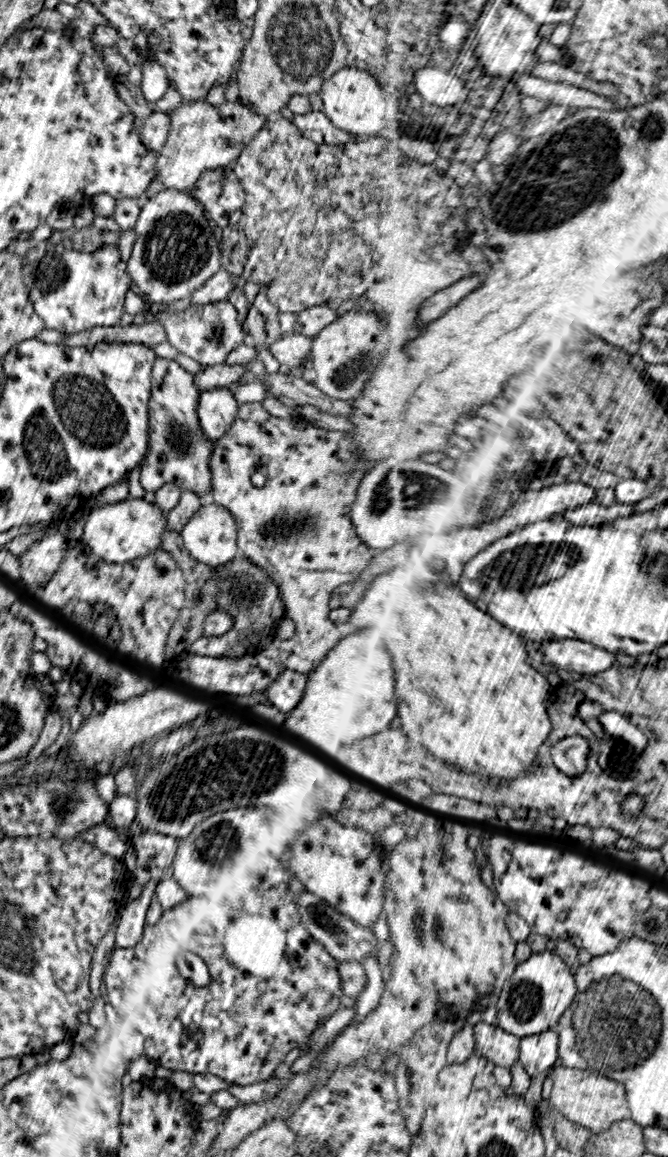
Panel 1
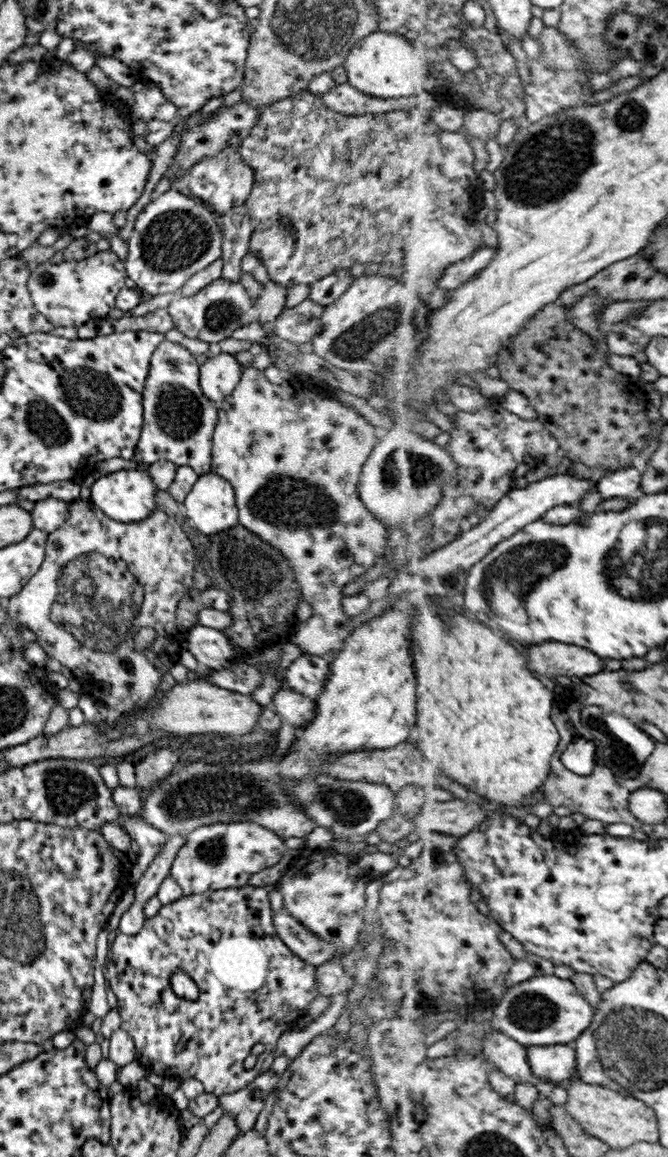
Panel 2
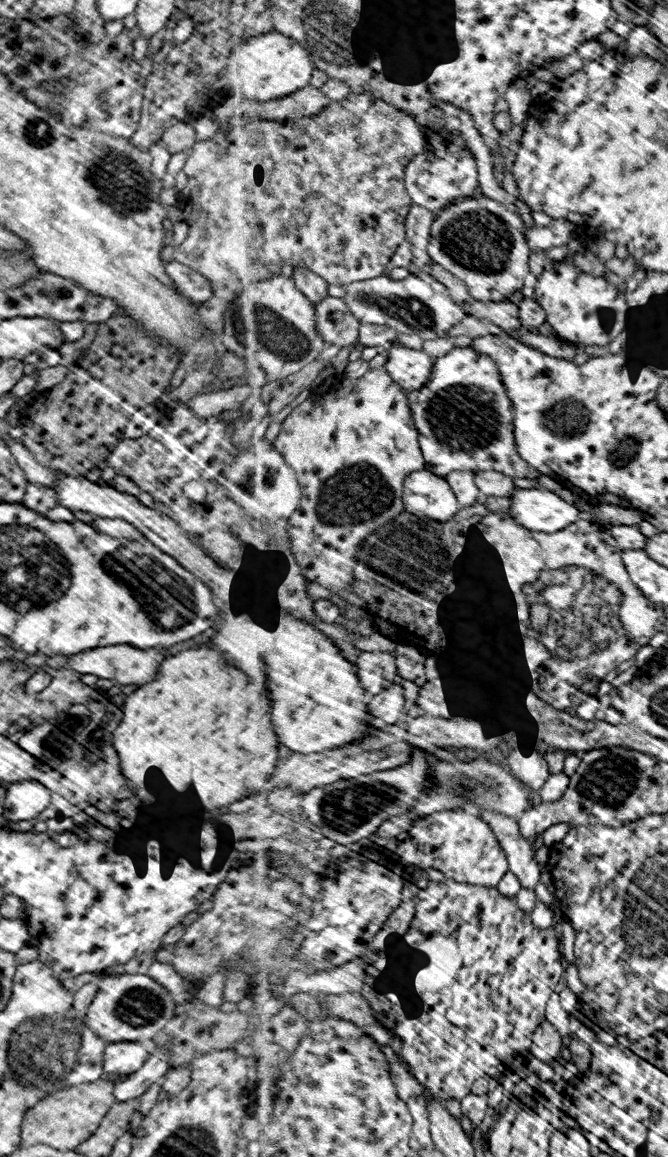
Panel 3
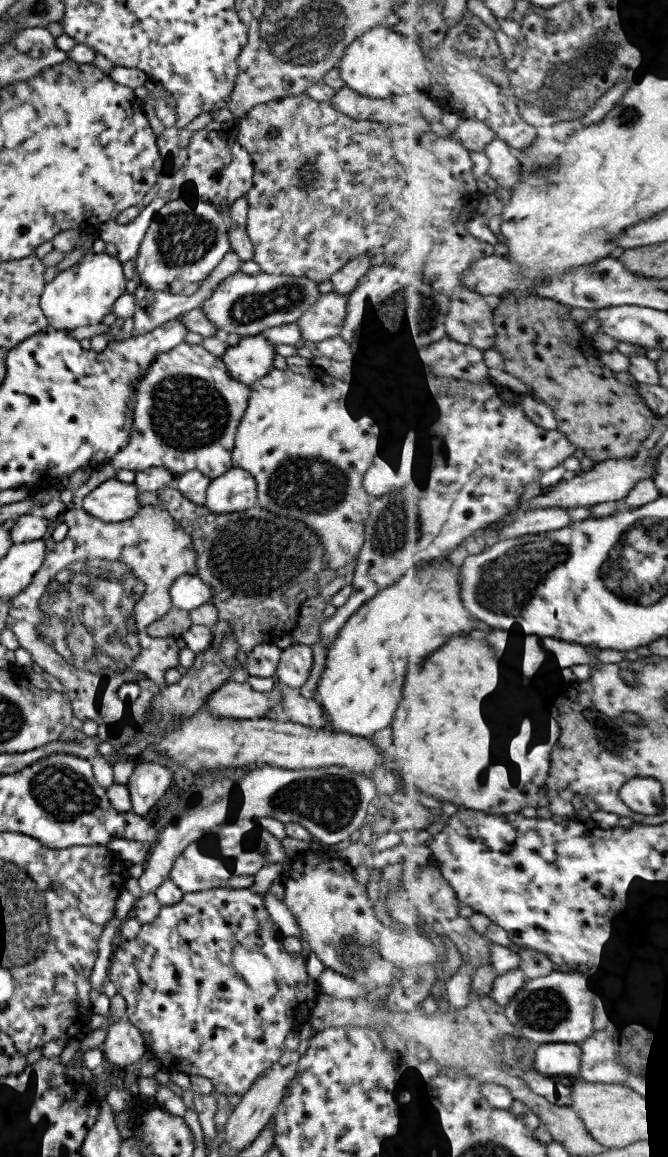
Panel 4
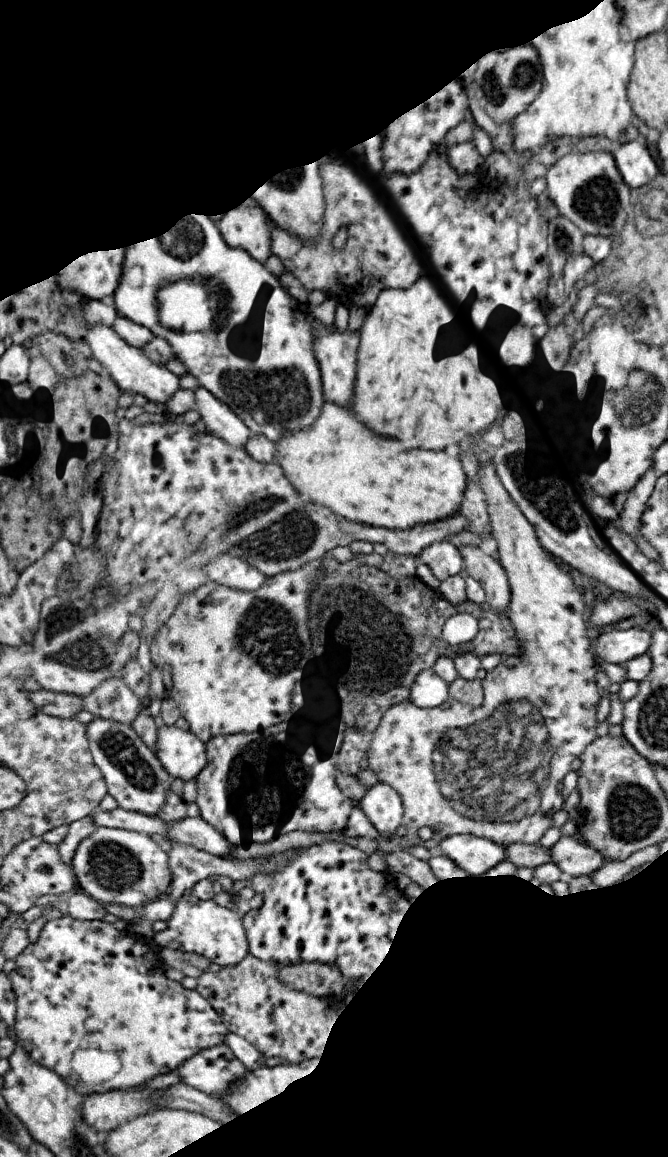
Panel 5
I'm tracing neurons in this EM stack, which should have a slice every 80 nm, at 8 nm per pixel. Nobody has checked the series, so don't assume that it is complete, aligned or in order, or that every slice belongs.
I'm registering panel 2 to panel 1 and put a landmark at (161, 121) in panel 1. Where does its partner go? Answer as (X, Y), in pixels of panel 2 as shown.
(156, 131)

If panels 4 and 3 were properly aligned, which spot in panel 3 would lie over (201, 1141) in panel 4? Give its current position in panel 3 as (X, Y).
(481, 1141)

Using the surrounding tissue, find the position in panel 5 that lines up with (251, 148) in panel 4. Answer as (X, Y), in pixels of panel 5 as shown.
(4, 853)

